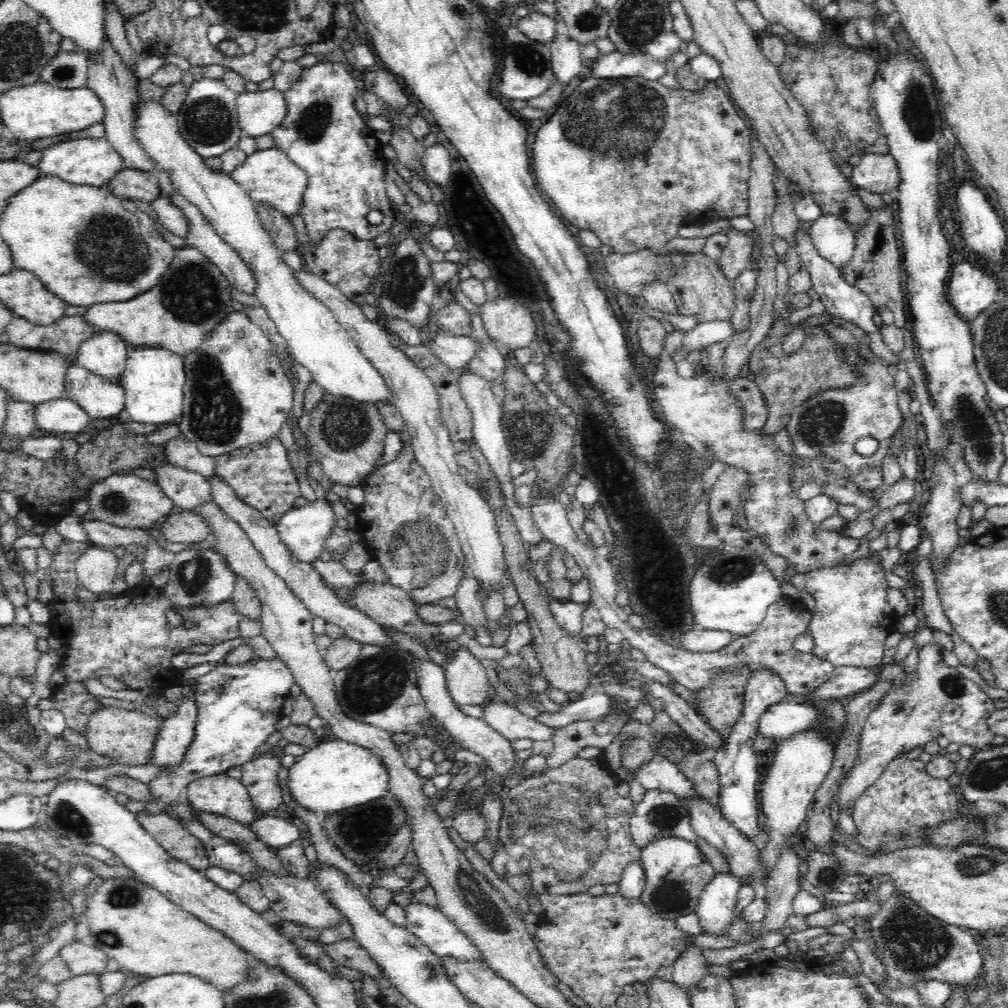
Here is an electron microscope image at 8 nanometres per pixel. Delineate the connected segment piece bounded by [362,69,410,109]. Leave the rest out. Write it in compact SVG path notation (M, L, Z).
M390 70L369 71L363 76L365 90L373 92L384 102L403 109L408 104L408 94L398 83L396 75Z

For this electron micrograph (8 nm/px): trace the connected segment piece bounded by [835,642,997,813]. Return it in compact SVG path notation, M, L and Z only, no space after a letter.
M937 642L923 646L916 674L908 676L904 686L890 690L870 712L859 736L858 757L837 790L835 800L840 813L848 808L853 810L858 796L876 785L894 758L912 752L916 746L924 746L932 738L946 736L950 743L968 745L974 750L991 745L995 735L988 727L988 720L997 710L993 700L974 680L963 678L956 667L944 663L939 646Z

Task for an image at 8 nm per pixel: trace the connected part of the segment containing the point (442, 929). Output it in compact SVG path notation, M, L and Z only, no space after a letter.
M416 901L408 903L404 912L406 929L416 935L434 954L441 958L449 955L459 960L483 961L480 949L439 908Z

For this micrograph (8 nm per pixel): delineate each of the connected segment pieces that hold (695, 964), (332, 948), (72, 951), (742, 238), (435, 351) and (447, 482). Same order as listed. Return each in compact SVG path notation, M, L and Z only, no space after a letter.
M688 946L676 958L673 965L672 982L680 988L690 987L692 983L698 983L706 974L708 968L706 960L701 953L702 949L696 946Z
M354 938L342 939L329 945L324 944L324 947L326 947L326 953L336 960L338 965L358 970L368 977L378 978L384 976L382 968Z
M73 941L59 950L63 963L73 976L96 974L101 976L107 972L110 958L107 954L93 946L84 945L81 941Z
M738 231L728 232L727 238L727 246L717 259L724 277L730 281L730 285L733 285L744 270L751 269L751 256L755 242L750 235Z
M438 334L438 336L434 336L429 350L446 367L456 370L464 368L479 352L480 348L481 344L475 342L470 335L449 336L448 334Z
M306 269L295 272L295 276L303 290L312 293L318 301L336 315L338 323L350 334L360 353L380 371L386 385L393 393L393 405L403 417L405 428L411 436L416 460L430 475L434 491L446 505L448 516L455 524L468 570L474 572L476 579L482 580L484 588L494 584L500 590L504 586L504 582L502 582L504 580L504 566L502 566L504 564L504 547L495 516L488 501L480 494L480 490L475 485L468 484L464 480L464 476L458 474L459 466L454 459L455 448L448 429L442 422L440 399L438 399L434 383L428 375L424 374L424 371L420 371L420 367L416 366L412 359L408 359L409 357L395 346L392 342L393 337L383 327L381 320L369 320L360 305L346 298L342 291L329 284L324 278L314 275Z

